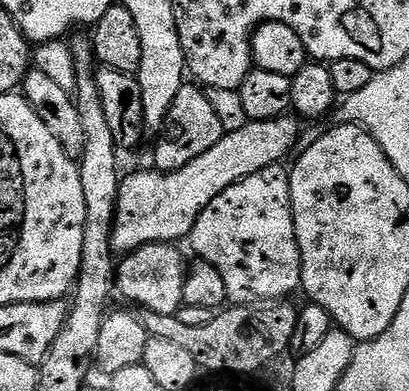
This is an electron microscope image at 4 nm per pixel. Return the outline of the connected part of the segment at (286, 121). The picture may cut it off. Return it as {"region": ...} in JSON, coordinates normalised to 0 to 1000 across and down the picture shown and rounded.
{"region":[[[697,294],[650,304],[648,309],[599,307],[597,320],[587,320],[577,332],[550,338],[548,350],[526,371],[504,386],[504,396],[484,396],[455,427],[445,427],[433,442],[394,442],[369,437],[372,442],[323,442],[301,455],[293,468],[293,496],[284,512],[284,568],[274,573],[274,632],[286,650],[311,652],[352,627],[374,627],[389,616],[413,621],[440,621],[467,598],[474,570],[484,550],[543,488],[553,488],[572,468],[601,458],[611,448],[631,448],[631,437],[650,437],[650,427],[682,422],[697,407],[694,399],[724,371],[724,358],[733,350],[736,312],[721,297]]]}

